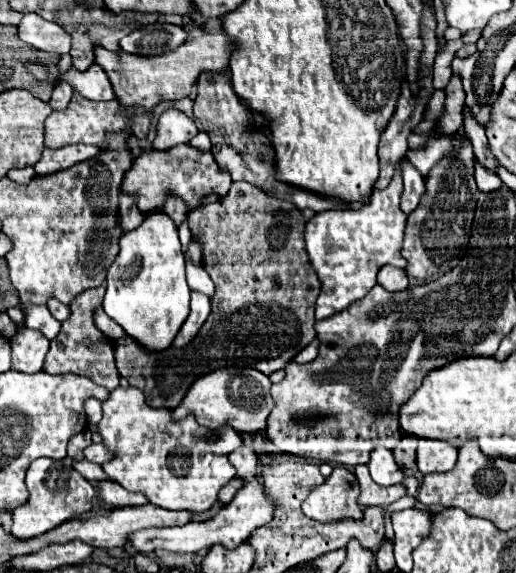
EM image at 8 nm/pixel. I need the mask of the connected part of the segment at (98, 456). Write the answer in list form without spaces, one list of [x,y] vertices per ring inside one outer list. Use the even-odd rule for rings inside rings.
[[[90,444],[84,450],[84,458],[90,460],[90,462],[96,462],[96,464],[102,464],[102,462],[106,462],[106,460],[112,458],[112,452],[106,450],[102,444]]]

